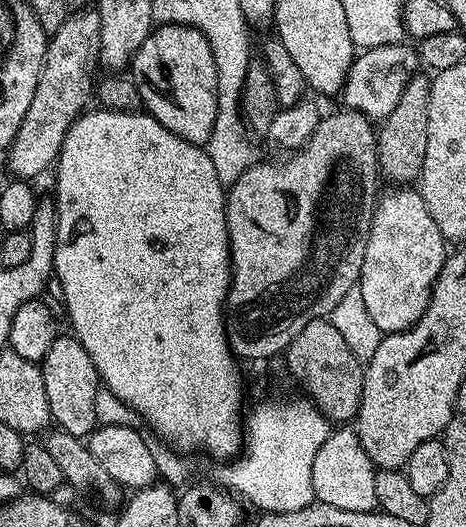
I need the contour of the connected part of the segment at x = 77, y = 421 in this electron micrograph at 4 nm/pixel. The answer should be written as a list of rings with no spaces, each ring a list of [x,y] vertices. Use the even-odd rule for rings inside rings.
[[[62,333],[55,344],[51,344],[47,356],[39,365],[43,388],[47,388],[47,404],[51,408],[52,421],[71,436],[88,439],[99,426],[95,418],[95,394],[99,379],[91,356],[87,356],[87,348],[83,348],[72,333]]]

